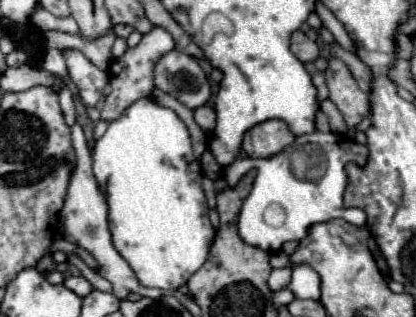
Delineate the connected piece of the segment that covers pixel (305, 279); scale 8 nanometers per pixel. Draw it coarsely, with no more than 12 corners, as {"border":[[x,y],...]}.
{"border":[[308,265],[294,267],[296,299],[320,299],[320,277]]}

